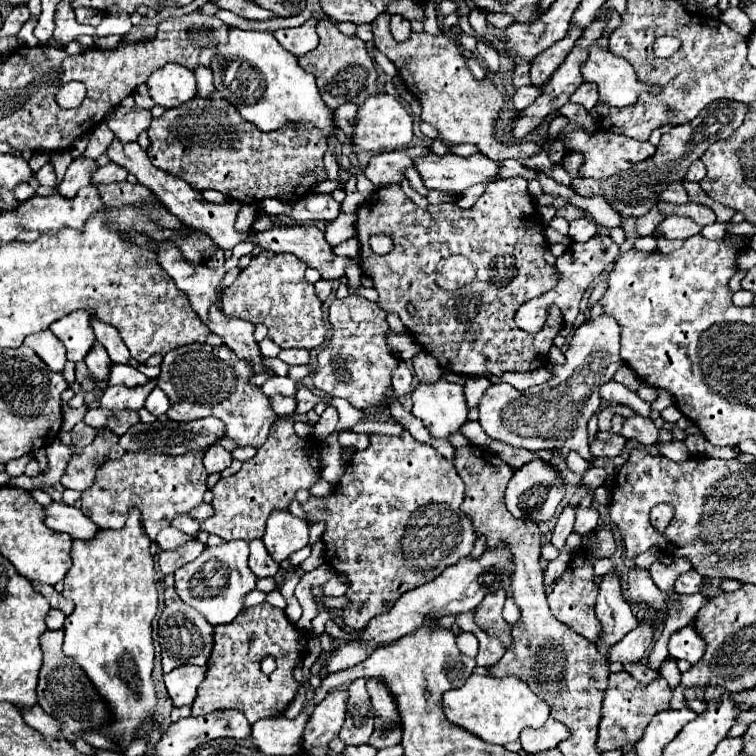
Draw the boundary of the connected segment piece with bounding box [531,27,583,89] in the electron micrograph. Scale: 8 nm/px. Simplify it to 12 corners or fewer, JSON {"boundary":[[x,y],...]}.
{"boundary":[[569,27],[559,43],[531,63],[531,85],[539,89],[565,61],[581,27]]}

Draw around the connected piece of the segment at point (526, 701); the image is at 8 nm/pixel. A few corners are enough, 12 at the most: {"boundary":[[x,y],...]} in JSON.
{"boundary":[[471,675],[443,695],[451,723],[507,745],[551,707],[521,679]]}

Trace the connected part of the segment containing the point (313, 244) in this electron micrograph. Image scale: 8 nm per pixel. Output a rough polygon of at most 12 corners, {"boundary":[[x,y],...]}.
{"boundary":[[317,227],[257,233],[265,251],[291,253],[323,279],[341,279],[349,257],[339,257]]}

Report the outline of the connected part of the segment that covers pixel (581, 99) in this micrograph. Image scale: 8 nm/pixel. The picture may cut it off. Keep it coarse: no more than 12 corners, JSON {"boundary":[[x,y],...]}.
{"boundary":[[583,83],[573,95],[571,103],[587,109],[597,105],[595,83]]}

